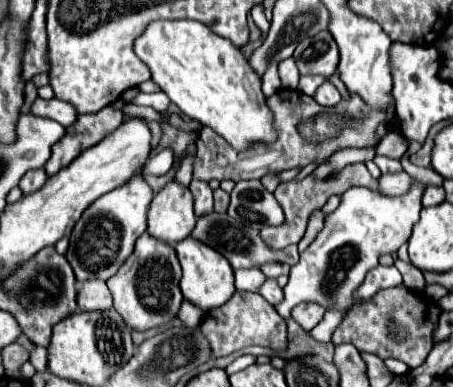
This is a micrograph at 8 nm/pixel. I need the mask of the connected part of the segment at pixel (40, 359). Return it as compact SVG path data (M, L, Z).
M36 347L36 349L32 351L30 361L32 361L32 365L34 365L36 371L46 371L46 369L48 369L48 351Z

